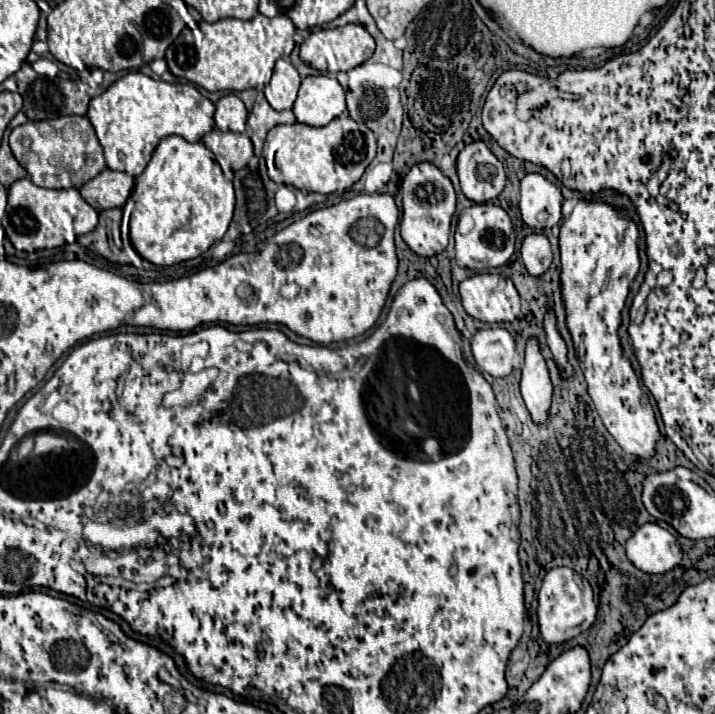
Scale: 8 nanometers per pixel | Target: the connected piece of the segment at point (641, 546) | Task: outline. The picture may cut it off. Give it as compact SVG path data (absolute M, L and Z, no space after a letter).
M645 524L627 540L627 558L641 572L663 574L681 562L681 548L669 530Z

